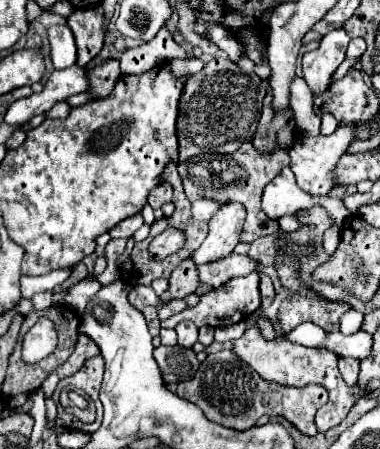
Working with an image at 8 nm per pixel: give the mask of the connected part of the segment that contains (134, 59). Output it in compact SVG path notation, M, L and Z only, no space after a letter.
M164 25L152 41L126 49L120 57L120 69L122 75L142 75L170 57L186 57L186 51L174 41L172 33Z

